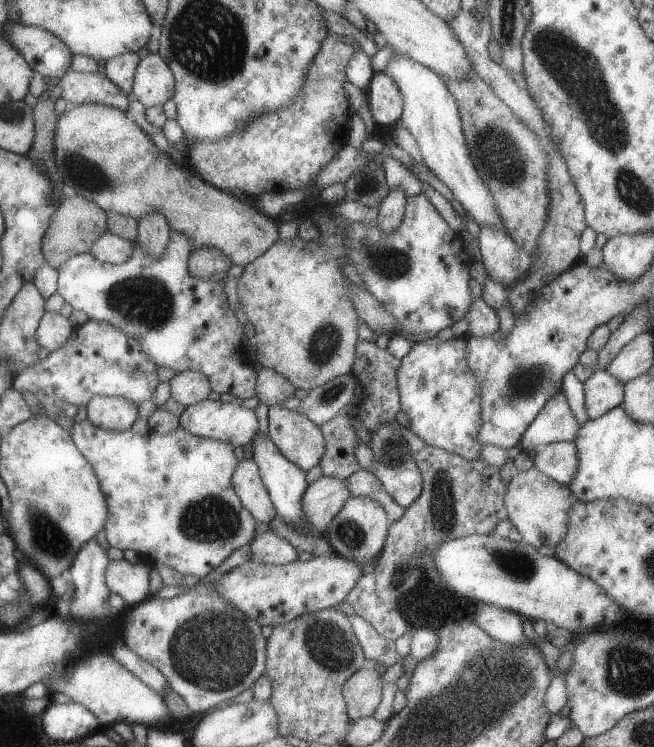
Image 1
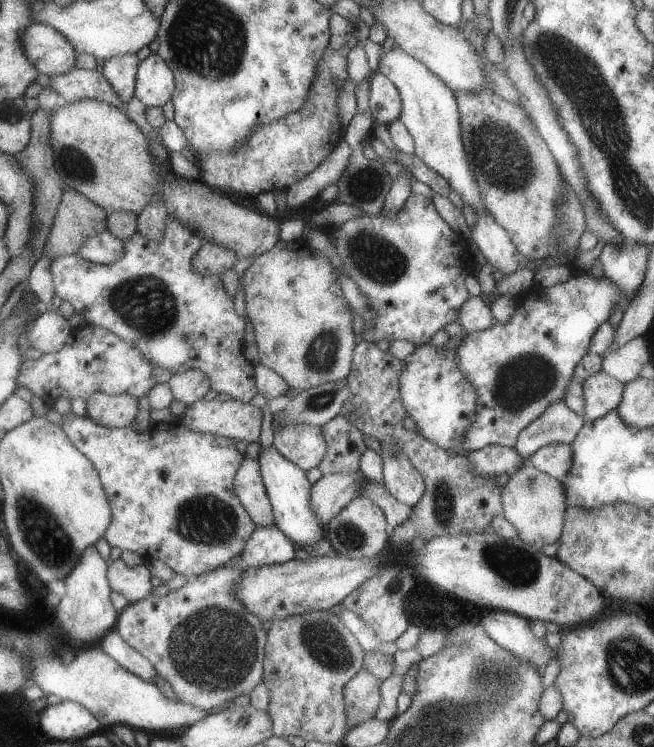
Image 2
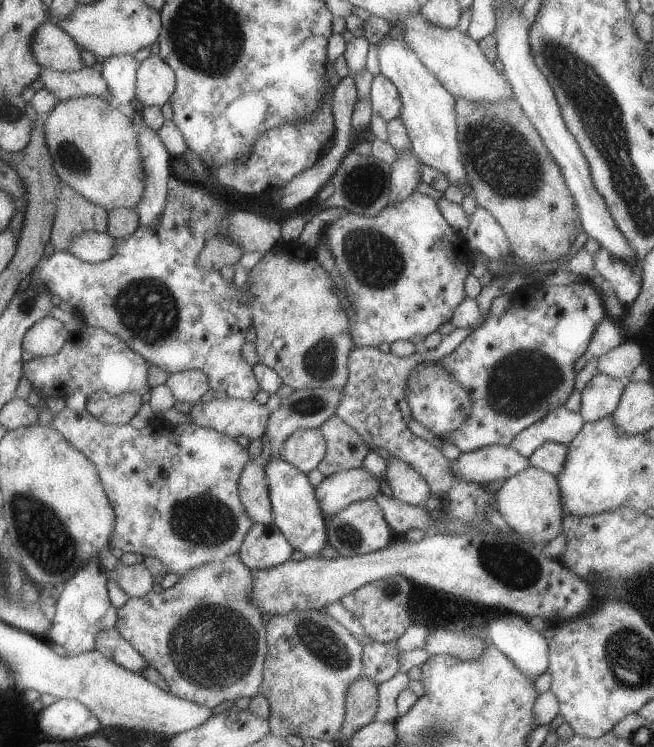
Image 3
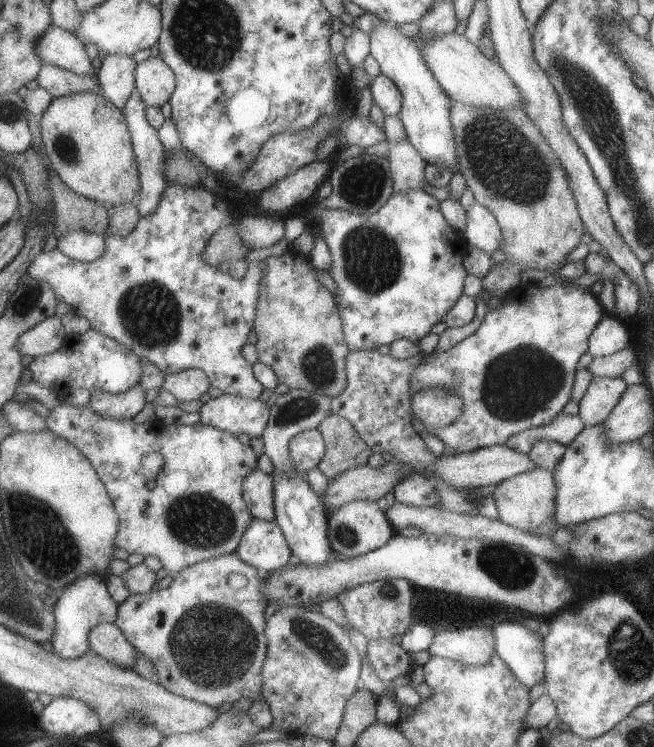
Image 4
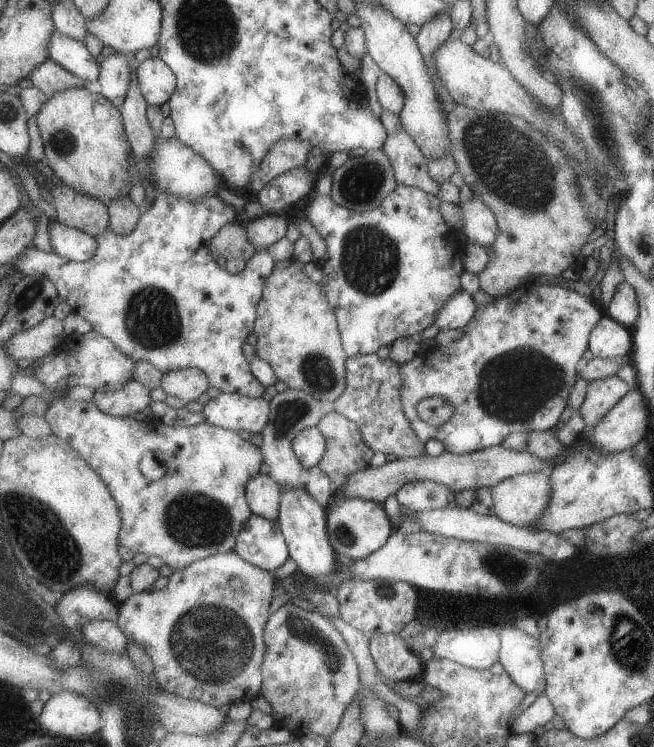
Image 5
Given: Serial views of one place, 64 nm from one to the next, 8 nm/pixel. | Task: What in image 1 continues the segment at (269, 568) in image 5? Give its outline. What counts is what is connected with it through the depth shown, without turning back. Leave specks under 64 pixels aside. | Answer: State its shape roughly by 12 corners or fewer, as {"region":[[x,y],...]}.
{"region":[[273,530],[259,534],[251,559],[273,565],[299,560],[290,542]]}

